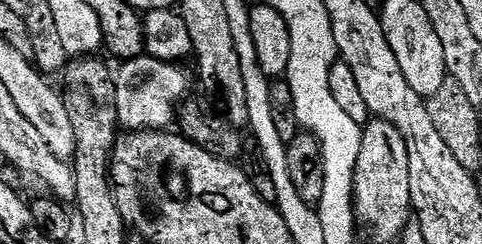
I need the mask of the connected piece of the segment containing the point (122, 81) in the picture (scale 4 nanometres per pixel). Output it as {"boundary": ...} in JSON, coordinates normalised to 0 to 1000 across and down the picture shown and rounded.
{"boundary":[[[290,230],[268,238],[253,258],[249,287],[237,291],[239,439],[247,512],[257,537],[334,533],[365,496],[367,439],[390,398],[388,303],[378,266],[361,254],[336,254],[332,238]]]}

